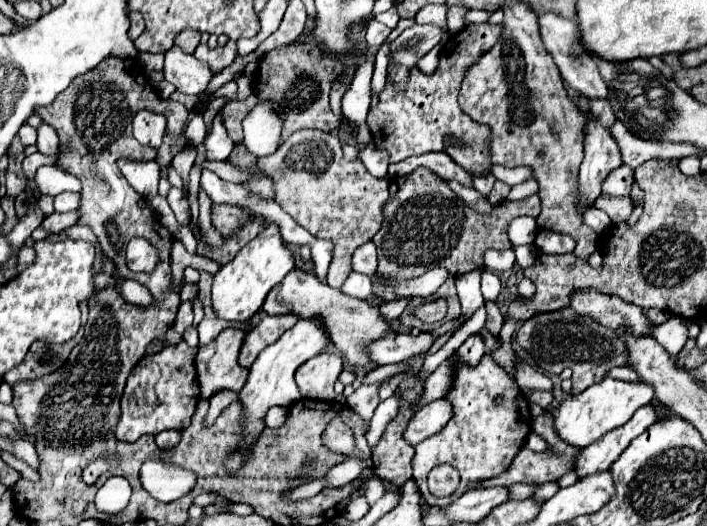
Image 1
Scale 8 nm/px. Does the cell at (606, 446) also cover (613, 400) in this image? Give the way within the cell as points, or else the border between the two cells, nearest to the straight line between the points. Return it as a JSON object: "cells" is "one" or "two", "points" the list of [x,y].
{"cells":"two","points":[[587,448],[601,437],[606,436],[608,432],[618,429],[621,425],[626,425],[627,421],[630,420]]}

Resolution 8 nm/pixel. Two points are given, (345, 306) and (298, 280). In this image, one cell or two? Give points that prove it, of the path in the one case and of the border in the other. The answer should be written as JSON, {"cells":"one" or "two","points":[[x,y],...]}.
{"cells":"one","points":[[319,293]]}

